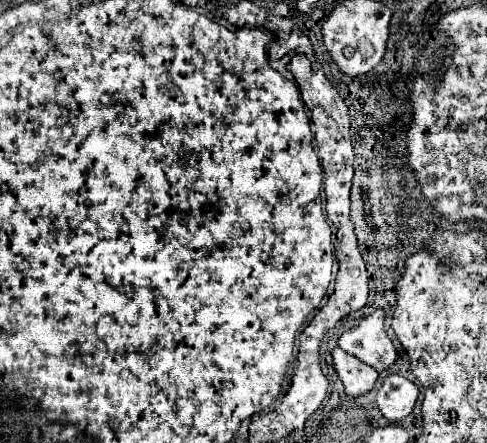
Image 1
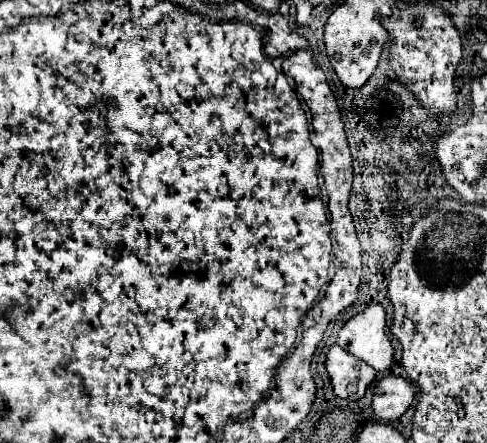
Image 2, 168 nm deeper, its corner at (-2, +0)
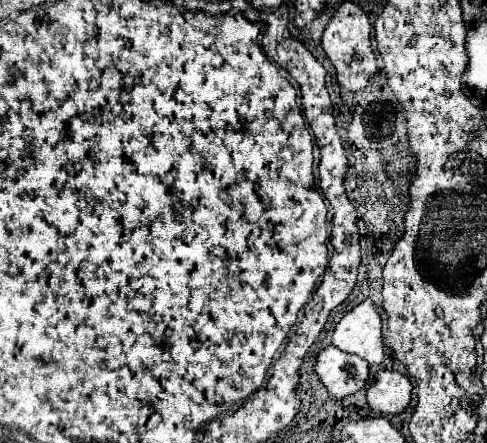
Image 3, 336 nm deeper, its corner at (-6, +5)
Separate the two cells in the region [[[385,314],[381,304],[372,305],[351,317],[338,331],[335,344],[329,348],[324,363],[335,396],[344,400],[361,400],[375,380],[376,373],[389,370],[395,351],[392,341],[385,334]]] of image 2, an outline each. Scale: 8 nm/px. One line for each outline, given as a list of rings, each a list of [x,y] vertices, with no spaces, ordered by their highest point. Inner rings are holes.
[[[381,304],[367,307],[345,322],[337,333],[335,344],[376,371],[389,370],[395,351],[385,334],[385,314]]]
[[[337,344],[329,348],[324,366],[335,396],[344,400],[361,400],[378,372]]]

